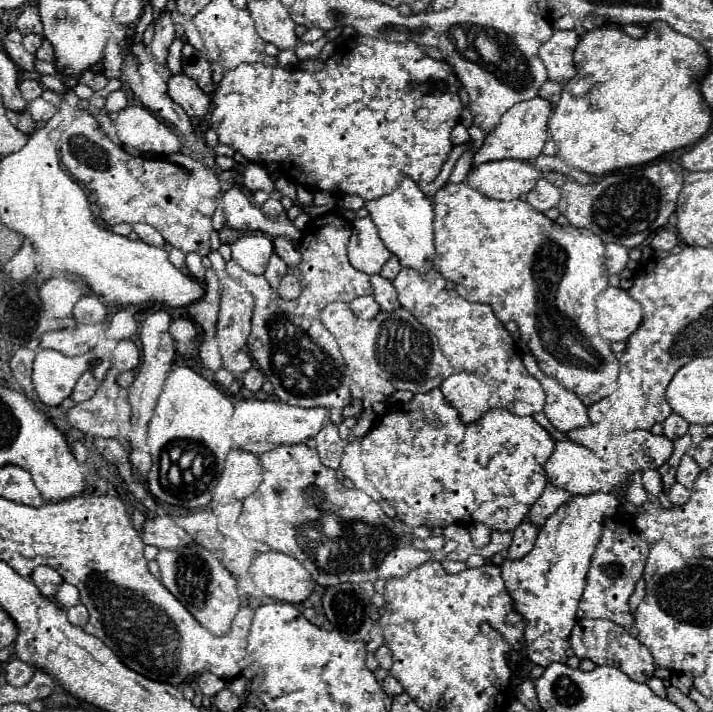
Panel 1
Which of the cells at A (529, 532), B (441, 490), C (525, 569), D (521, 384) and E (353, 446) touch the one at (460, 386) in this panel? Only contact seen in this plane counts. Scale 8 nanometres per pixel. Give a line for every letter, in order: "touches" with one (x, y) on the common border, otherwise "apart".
A: apart
B: touches (458, 413)
C: apart
D: touches (483, 379)
E: apart

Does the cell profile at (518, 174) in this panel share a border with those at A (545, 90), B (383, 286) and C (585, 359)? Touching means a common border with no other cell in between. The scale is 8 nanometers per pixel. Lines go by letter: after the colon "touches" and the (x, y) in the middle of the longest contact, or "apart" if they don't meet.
A: apart
B: apart
C: touches (491, 197)

